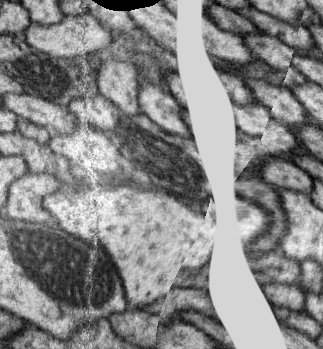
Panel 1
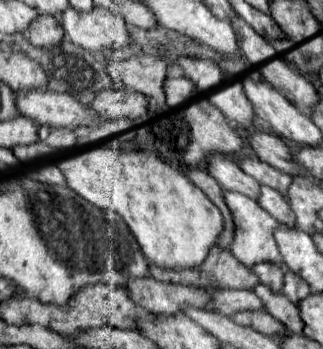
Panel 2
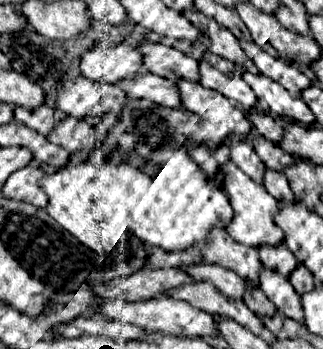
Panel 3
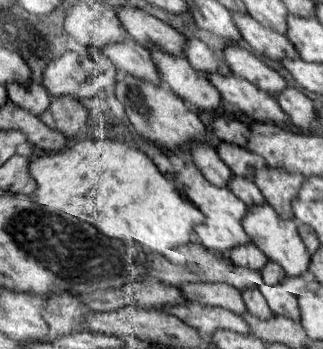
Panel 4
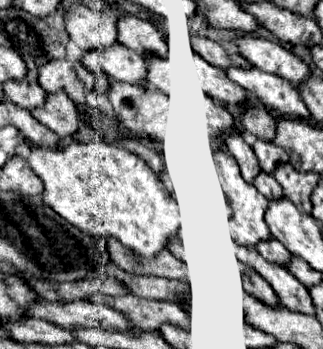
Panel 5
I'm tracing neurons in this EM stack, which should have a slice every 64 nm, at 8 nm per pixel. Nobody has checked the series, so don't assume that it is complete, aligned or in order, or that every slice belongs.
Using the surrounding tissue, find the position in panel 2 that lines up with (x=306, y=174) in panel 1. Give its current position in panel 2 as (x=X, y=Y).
(x=257, y=184)

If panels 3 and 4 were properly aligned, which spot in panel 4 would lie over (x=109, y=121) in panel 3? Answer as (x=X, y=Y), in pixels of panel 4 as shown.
(x=109, y=104)

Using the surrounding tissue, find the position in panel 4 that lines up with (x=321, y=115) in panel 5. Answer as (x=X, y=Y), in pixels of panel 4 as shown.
(x=293, y=115)

